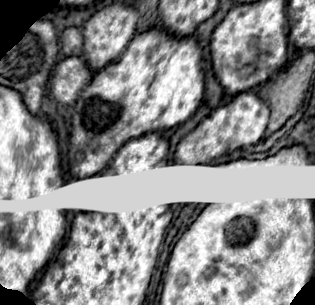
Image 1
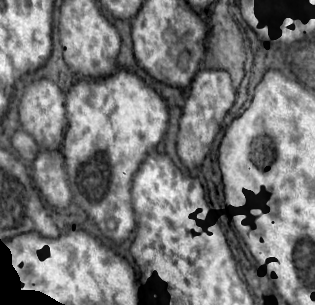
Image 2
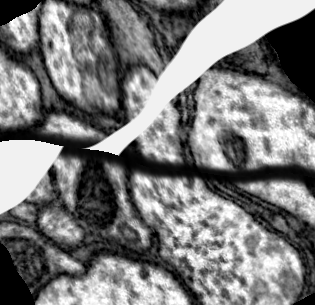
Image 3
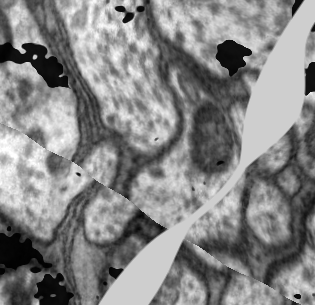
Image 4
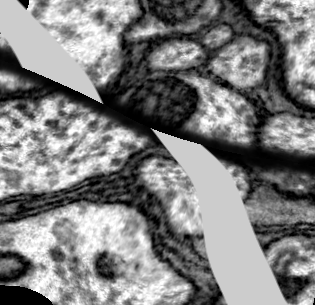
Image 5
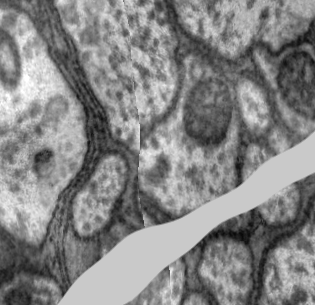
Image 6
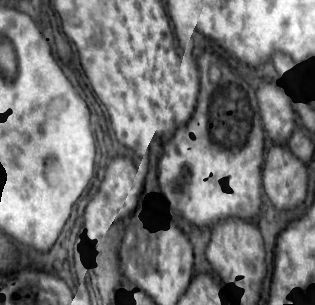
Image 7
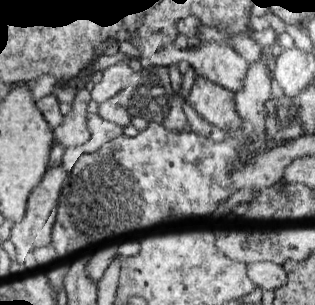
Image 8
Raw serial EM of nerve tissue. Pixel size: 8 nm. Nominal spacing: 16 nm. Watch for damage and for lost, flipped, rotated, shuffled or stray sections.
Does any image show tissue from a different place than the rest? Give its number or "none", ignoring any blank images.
8

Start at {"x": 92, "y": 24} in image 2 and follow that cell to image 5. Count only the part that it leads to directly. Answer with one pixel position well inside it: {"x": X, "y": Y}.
{"x": 292, "y": 140}

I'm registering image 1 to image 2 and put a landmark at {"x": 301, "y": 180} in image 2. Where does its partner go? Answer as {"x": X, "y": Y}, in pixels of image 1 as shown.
{"x": 248, "y": 276}

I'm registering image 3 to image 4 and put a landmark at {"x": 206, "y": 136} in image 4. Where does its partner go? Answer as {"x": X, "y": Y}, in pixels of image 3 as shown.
{"x": 103, "y": 197}

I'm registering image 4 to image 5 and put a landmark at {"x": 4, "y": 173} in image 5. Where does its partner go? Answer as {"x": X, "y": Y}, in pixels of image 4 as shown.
{"x": 83, "y": 11}

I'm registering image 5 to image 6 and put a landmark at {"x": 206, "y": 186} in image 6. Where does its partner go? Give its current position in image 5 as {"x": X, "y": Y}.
{"x": 232, "y": 128}

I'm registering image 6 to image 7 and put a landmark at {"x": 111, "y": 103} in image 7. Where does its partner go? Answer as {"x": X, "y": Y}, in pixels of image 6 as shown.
{"x": 108, "y": 104}

